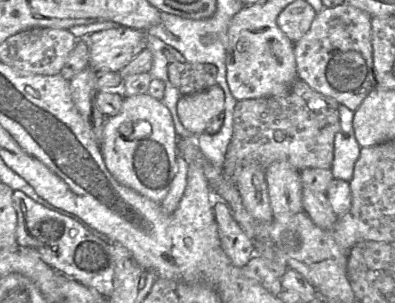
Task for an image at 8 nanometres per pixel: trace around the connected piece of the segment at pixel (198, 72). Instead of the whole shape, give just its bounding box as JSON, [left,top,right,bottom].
[168,62,217,95]

